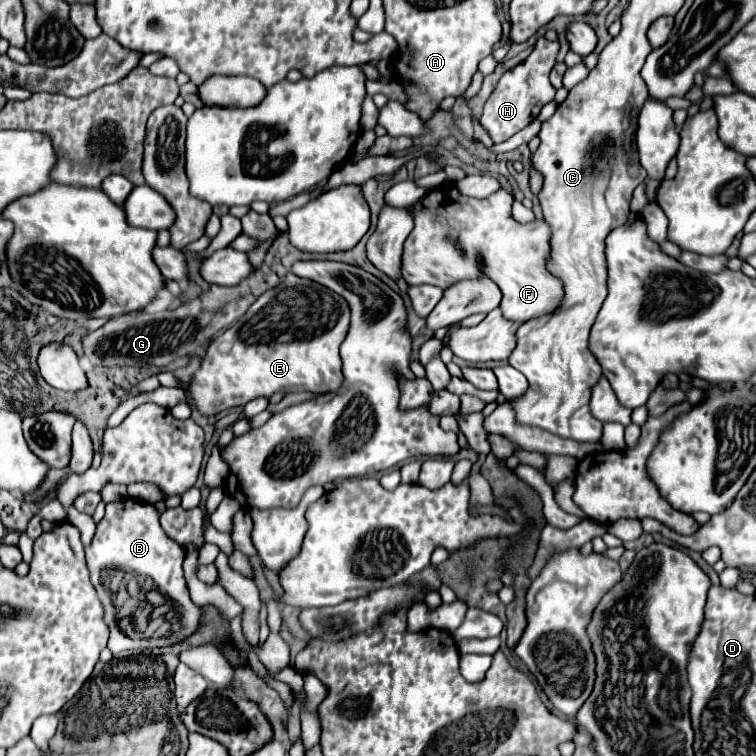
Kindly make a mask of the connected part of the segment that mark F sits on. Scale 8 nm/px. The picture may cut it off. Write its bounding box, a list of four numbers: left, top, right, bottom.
[403,183,563,323]

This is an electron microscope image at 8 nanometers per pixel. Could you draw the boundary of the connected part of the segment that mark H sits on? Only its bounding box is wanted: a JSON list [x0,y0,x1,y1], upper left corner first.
[479,37,559,143]

